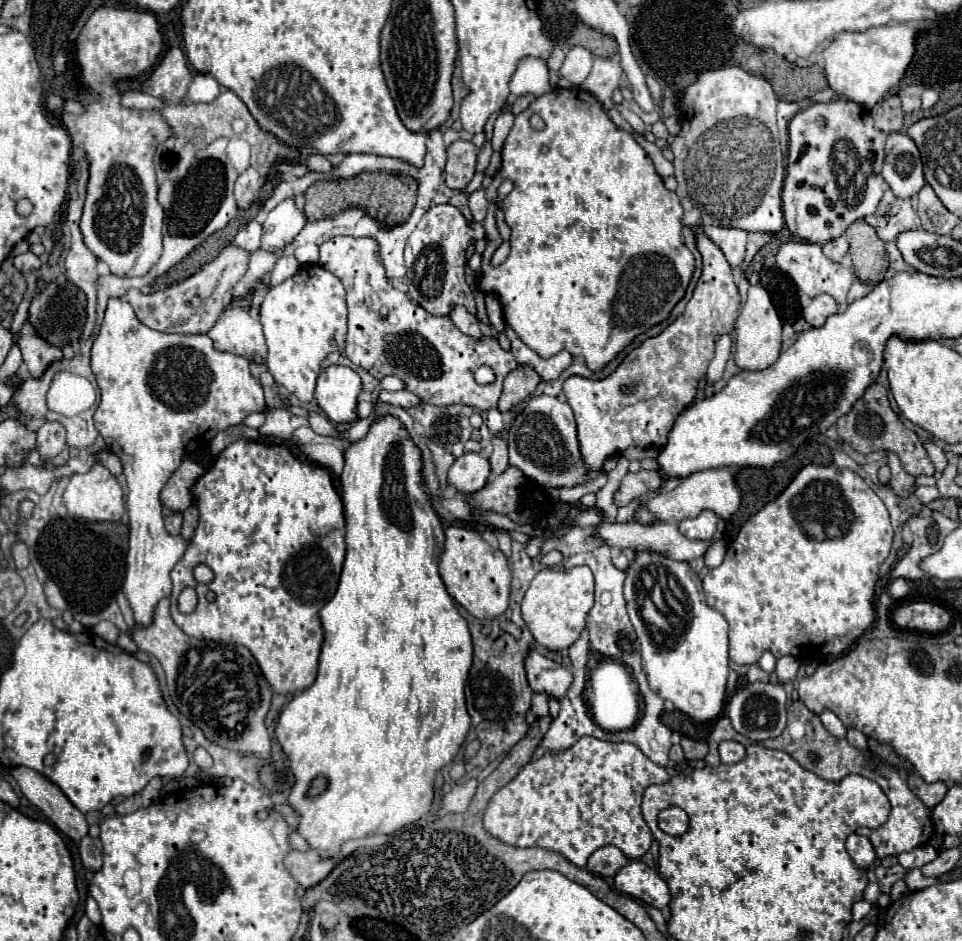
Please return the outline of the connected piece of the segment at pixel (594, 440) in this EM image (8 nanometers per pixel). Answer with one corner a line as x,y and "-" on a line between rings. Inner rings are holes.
693,226
691,230
695,232
697,250
703,258
703,274
697,280
685,312
659,336
647,338
639,348
631,350
607,378
591,380
569,376
563,384
565,398
577,420
581,458
589,470
601,470
607,458
619,456
631,446
663,446
675,412
679,414
695,400
697,384
713,360
715,340
719,334
730,334
734,328
741,298
731,276
731,266
701,228
-
637,400
661,400
661,404
-
665,406
671,406
675,412
669,412

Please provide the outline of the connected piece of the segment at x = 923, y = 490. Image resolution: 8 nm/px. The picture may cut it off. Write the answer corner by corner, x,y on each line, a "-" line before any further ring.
917,486
915,488
915,496
923,502
923,504
929,504
933,500
939,498
939,490
935,486

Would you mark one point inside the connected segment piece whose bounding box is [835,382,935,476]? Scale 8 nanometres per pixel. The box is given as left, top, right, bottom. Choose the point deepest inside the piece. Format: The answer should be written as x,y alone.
871,425

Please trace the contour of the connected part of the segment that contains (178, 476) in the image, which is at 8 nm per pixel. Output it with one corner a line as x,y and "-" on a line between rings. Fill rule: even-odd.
183,458
181,466
173,472
173,476
167,480
165,488
161,490
161,502
175,510
175,512
183,512
191,506
191,494
189,488
193,486
193,482
203,474
205,470
193,460
193,458

